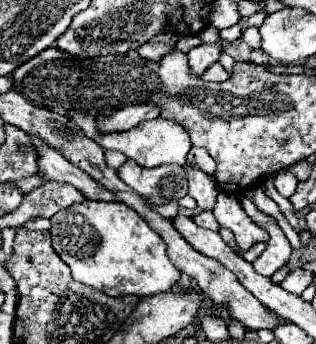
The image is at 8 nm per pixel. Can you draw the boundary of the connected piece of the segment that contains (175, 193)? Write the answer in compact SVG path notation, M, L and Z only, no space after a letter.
M127 160L117 170L117 176L137 194L149 198L155 204L177 202L187 194L187 176L183 174L183 166L177 164L141 168L135 164L135 160Z

